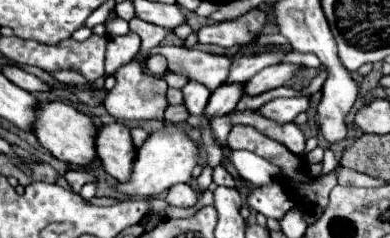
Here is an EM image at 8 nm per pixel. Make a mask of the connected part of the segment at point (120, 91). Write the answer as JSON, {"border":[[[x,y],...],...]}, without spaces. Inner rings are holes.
{"border":[[[131,60],[129,64],[125,64],[123,68],[119,68],[115,72],[117,84],[115,88],[107,94],[103,106],[107,108],[107,112],[111,116],[115,116],[117,120],[163,120],[165,108],[167,104],[167,84],[163,78],[151,76],[143,70],[143,66],[135,60]]]}

